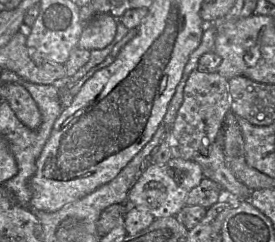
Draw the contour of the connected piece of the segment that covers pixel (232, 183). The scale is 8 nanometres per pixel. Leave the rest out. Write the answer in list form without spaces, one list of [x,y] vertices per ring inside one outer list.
[[[215,142],[210,146],[207,155],[198,155],[194,158],[201,168],[204,177],[217,182],[228,191],[235,203],[249,200],[253,190],[242,183],[227,165],[223,148]]]

